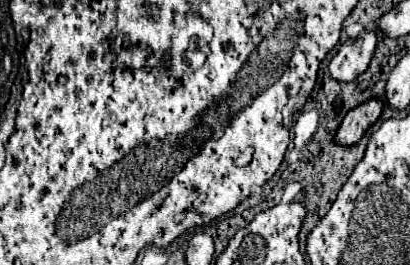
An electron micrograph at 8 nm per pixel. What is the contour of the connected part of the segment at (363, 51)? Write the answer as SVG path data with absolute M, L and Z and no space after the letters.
M363 31L357 37L347 39L327 65L329 77L339 83L349 83L357 79L369 67L375 53L375 43L377 37L373 31Z

